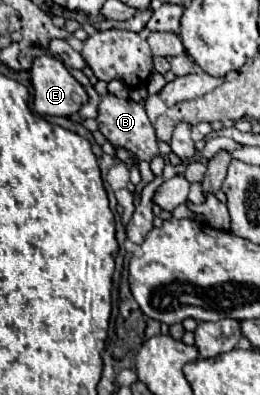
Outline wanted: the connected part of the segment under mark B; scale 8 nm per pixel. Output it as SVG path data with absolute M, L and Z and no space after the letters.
M113 94L103 96L99 102L97 124L109 142L135 152L139 156L139 160L151 162L155 156L159 156L159 146L157 146L157 136L153 132L153 124L149 120L145 108L137 102L133 102L131 98L117 98Z

